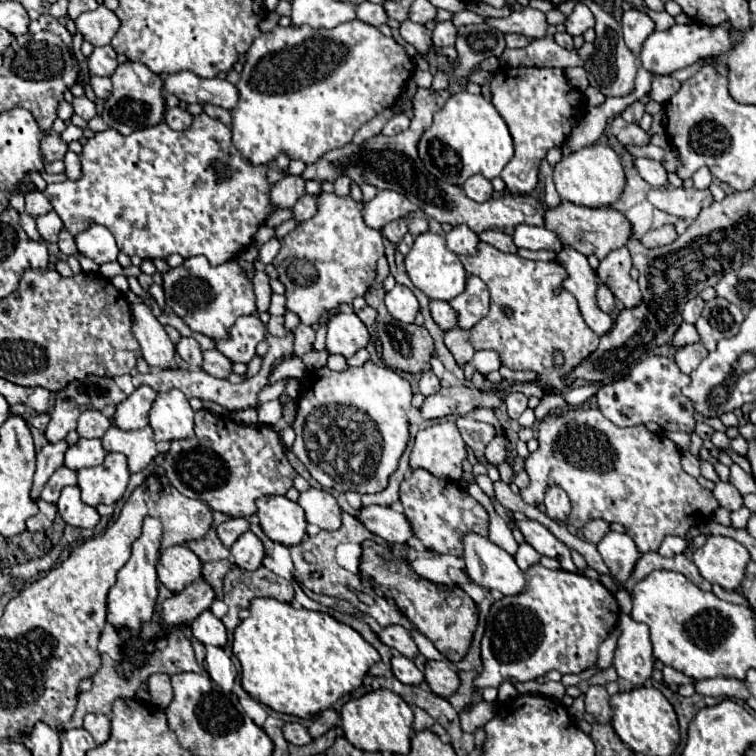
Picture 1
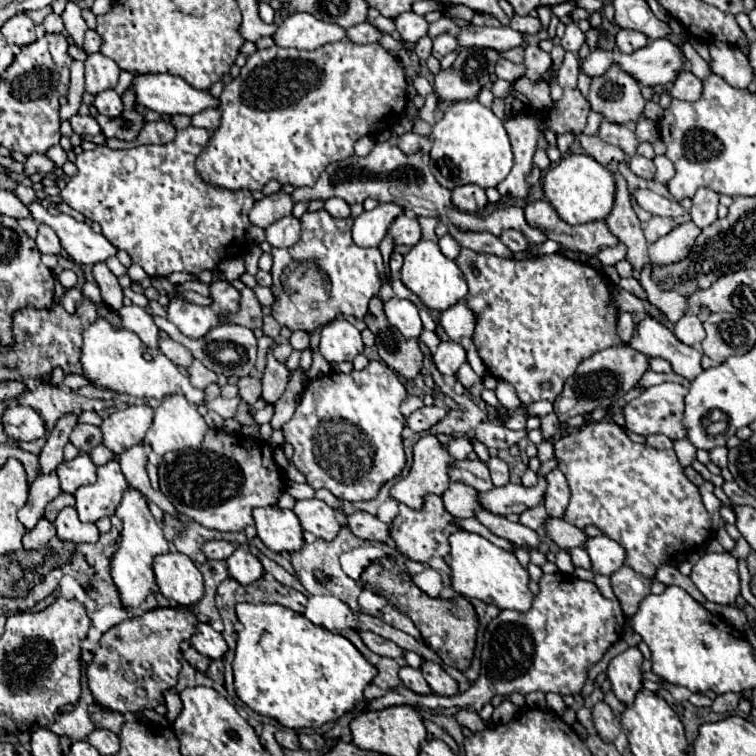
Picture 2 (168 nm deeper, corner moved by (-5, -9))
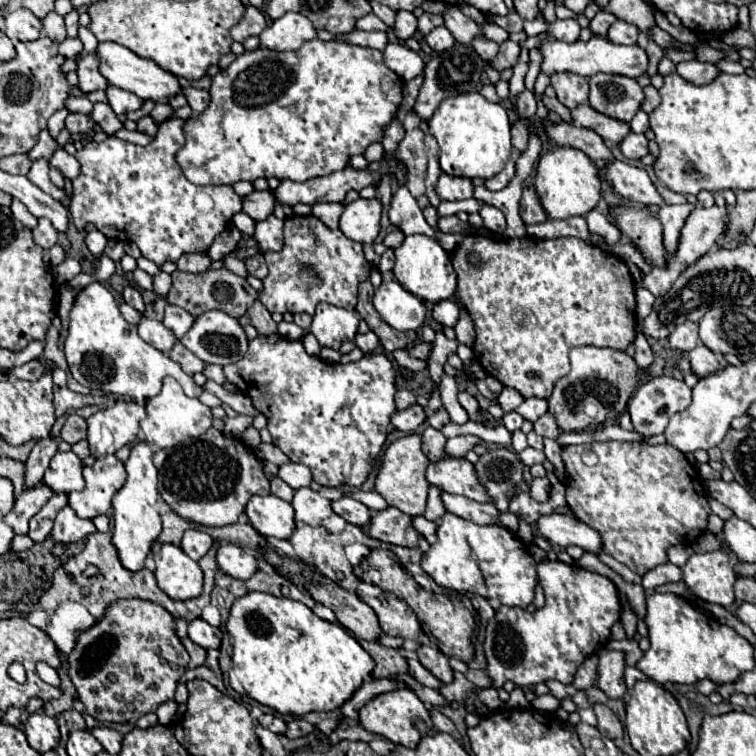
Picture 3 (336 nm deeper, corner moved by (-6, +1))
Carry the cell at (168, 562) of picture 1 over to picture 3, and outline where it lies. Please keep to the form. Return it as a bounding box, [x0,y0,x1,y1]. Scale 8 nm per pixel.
[155,544,203,600]

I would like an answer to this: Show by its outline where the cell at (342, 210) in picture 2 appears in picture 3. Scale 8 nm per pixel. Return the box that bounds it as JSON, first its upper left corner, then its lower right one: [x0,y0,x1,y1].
[313,204,343,230]

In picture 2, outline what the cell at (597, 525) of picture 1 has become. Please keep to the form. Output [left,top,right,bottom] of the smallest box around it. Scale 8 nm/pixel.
[546,520,588,550]

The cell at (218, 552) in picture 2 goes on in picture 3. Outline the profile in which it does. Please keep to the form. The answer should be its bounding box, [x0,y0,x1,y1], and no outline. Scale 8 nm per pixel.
[181,530,213,560]

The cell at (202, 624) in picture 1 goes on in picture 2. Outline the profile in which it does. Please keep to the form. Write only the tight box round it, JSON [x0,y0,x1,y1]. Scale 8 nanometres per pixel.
[190,622,228,658]

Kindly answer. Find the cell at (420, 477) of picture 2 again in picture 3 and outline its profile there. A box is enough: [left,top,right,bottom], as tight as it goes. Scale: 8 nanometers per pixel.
[375,434,429,516]

